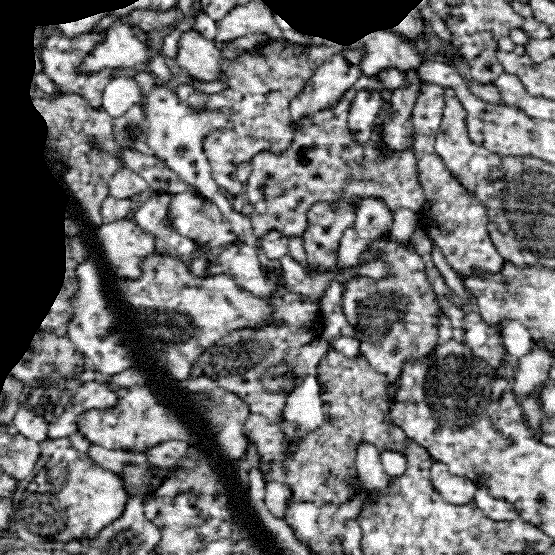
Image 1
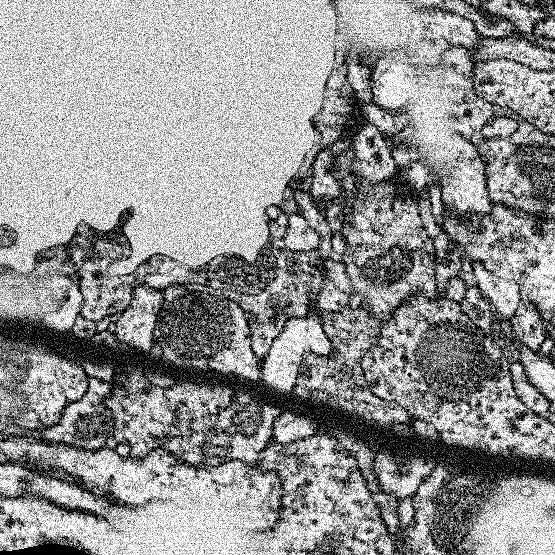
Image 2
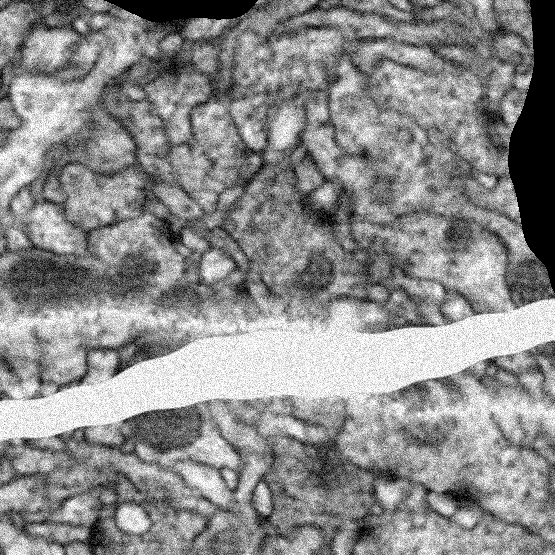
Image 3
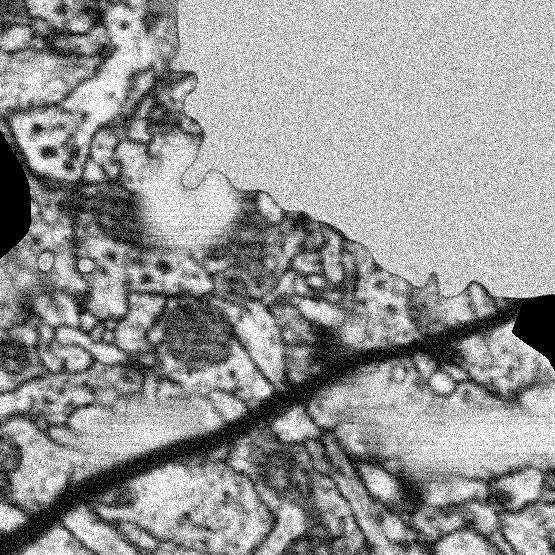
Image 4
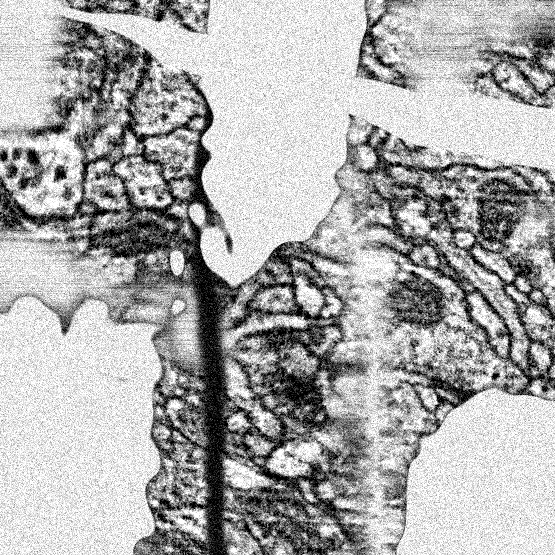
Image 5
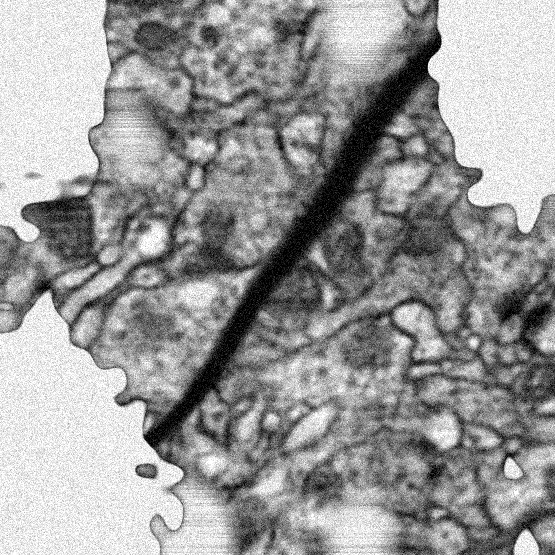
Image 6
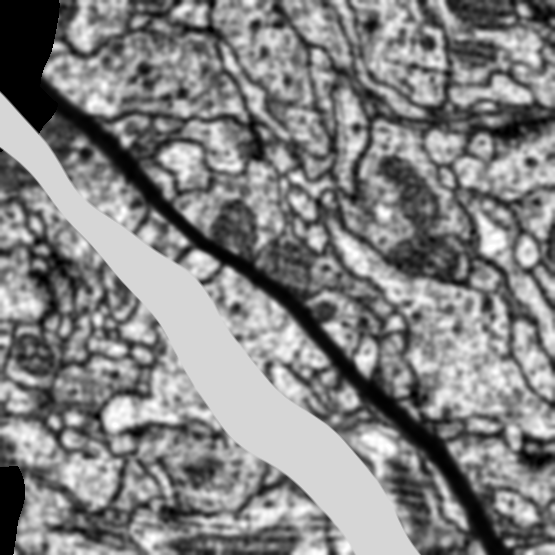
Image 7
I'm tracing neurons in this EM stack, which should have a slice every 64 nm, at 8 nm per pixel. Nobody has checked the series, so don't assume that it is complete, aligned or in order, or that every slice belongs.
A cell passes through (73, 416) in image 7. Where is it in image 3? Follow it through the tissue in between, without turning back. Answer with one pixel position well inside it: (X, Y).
(79, 511)

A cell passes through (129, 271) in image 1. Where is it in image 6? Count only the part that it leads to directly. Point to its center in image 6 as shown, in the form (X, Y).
(401, 177)

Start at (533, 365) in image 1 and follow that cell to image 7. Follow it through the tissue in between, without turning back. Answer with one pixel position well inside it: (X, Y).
(554, 289)

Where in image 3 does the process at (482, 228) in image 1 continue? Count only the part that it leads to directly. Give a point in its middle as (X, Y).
(319, 137)

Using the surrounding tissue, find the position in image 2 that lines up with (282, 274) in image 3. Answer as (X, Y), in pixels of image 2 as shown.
(362, 258)

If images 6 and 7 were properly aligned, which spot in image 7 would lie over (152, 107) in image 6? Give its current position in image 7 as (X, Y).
(483, 116)

